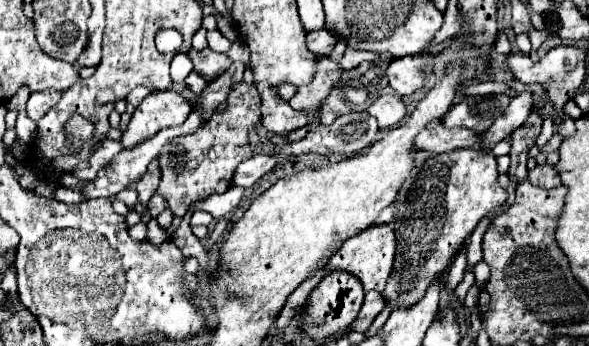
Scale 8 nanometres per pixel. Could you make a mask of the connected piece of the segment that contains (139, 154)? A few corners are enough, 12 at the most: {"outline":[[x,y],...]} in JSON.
{"outline":[[196,109],[176,127],[162,129],[136,149],[120,151],[84,199],[114,197],[146,173],[172,137],[194,133],[202,121]]}

